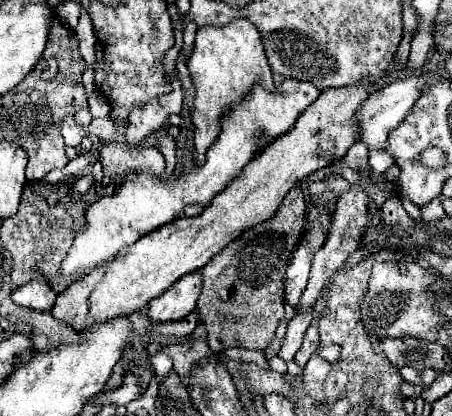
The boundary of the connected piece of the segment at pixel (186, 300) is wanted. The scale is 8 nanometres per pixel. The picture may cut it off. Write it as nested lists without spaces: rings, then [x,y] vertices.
[[[192,272],[174,282],[166,292],[148,304],[148,318],[152,322],[176,322],[186,318],[194,308],[202,288],[200,272]]]

